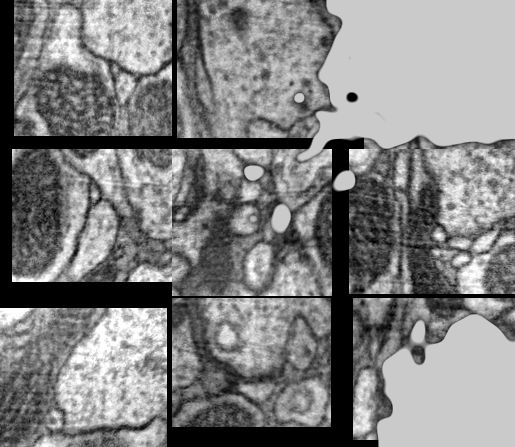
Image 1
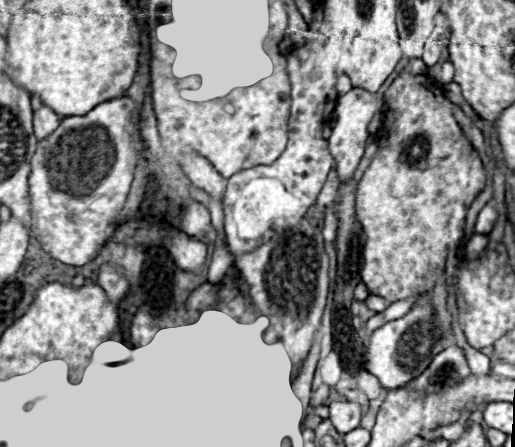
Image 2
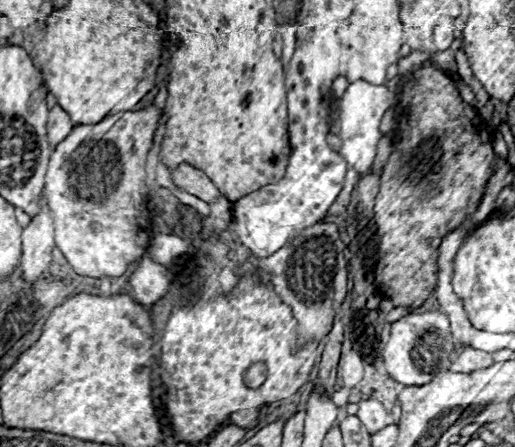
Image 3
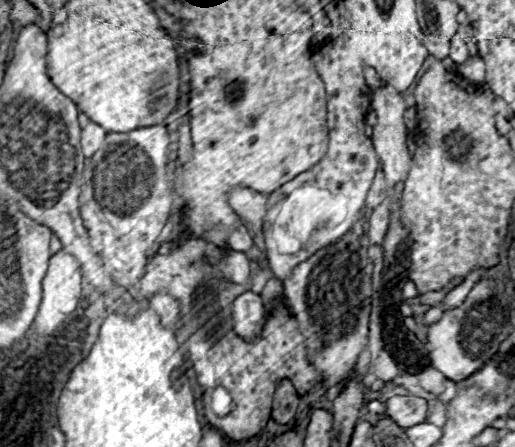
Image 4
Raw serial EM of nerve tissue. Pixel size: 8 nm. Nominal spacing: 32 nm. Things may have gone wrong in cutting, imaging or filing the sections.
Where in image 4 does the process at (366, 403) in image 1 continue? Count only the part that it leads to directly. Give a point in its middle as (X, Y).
(318, 441)

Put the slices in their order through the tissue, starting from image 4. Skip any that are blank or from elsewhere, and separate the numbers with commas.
4, 1, 2, 3

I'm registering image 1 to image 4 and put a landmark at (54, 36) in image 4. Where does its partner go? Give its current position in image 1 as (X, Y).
(86, 10)

